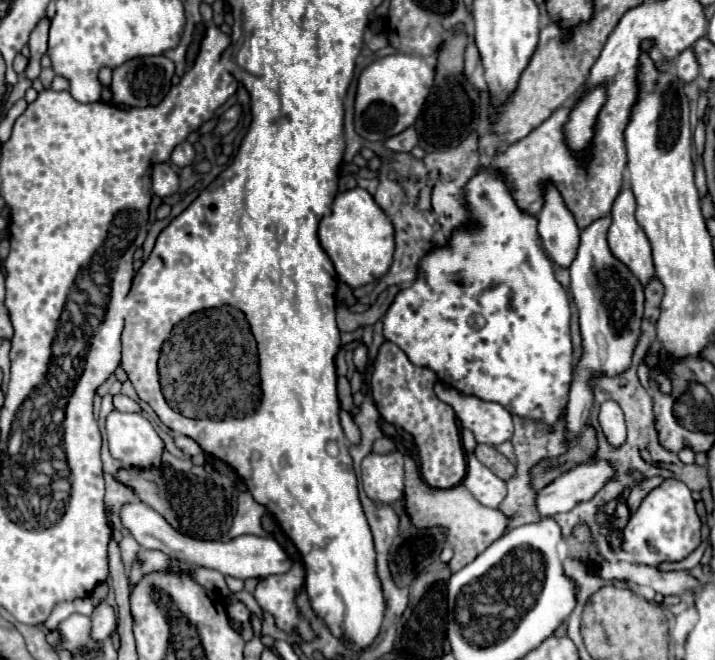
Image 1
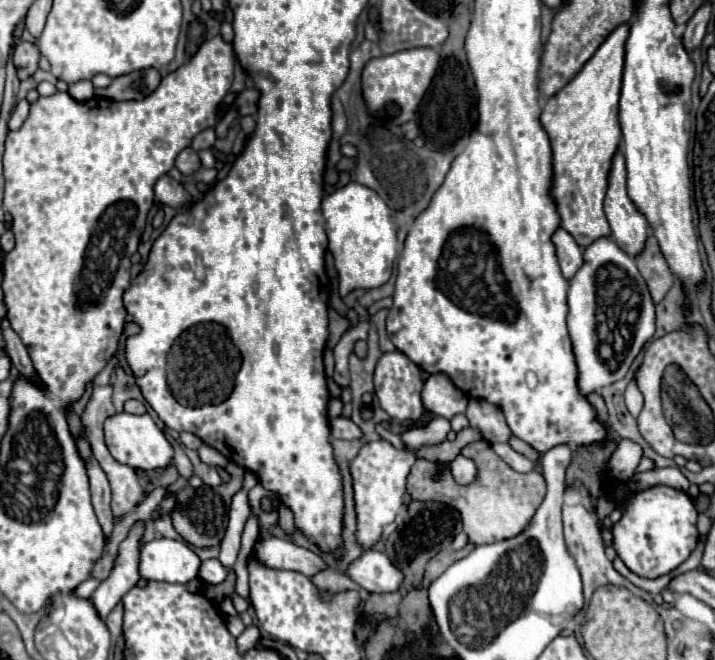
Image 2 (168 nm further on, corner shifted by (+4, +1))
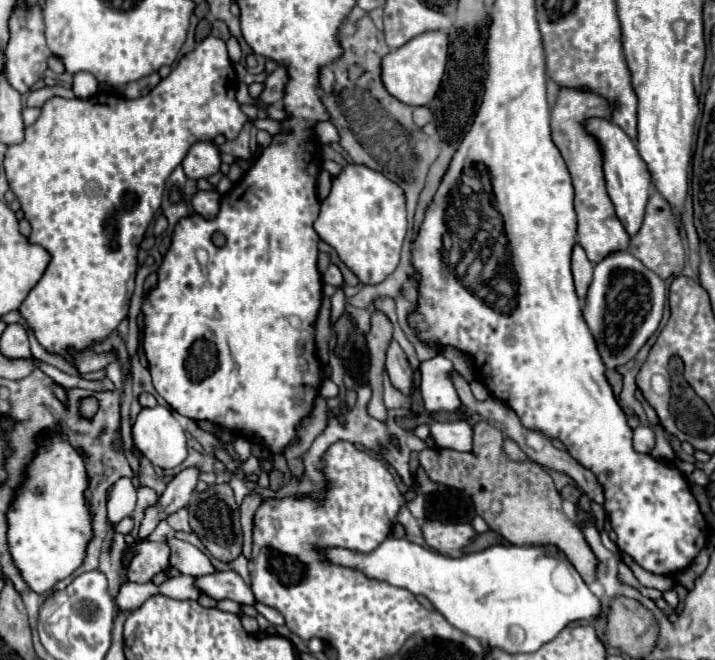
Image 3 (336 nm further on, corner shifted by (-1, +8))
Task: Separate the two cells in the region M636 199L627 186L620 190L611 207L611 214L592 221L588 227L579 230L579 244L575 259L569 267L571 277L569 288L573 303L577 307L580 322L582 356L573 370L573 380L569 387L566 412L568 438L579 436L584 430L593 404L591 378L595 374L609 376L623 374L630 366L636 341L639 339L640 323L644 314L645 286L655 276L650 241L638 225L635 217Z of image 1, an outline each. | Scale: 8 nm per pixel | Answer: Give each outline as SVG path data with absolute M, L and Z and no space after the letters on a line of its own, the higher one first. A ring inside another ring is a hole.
M625 186L623 190L620 190L620 194L611 207L611 224L607 233L607 242L612 255L615 255L616 259L620 260L636 276L642 288L645 288L649 280L655 276L655 267L650 241L635 217L636 207L636 199L632 190Z
M611 214L592 221L579 230L579 244L575 259L569 267L569 288L577 307L580 322L582 356L573 370L566 412L568 438L579 436L584 430L593 404L591 378L595 374L609 376L623 374L630 366L640 323L644 314L645 288L626 266L612 255L607 242Z

